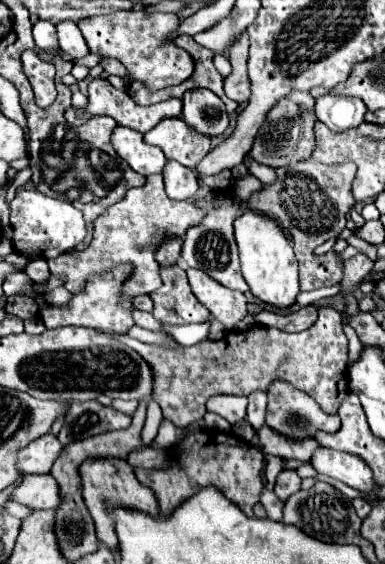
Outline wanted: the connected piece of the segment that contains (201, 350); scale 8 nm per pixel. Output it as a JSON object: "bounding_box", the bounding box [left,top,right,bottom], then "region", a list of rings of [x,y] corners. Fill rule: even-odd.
{"bounding_box":[110,307,348,427],"region":[[[320,307],[316,323],[300,333],[286,333],[276,327],[264,327],[264,325],[254,325],[246,331],[238,331],[236,335],[228,335],[218,341],[204,339],[192,347],[176,345],[176,347],[158,347],[158,345],[146,345],[138,339],[132,339],[128,335],[116,333],[110,337],[122,341],[124,345],[132,347],[136,353],[140,353],[150,365],[152,371],[156,373],[154,381],[154,401],[160,405],[164,419],[170,419],[176,427],[188,427],[196,421],[200,421],[206,413],[206,399],[212,395],[242,395],[248,397],[254,391],[268,391],[270,383],[274,381],[284,381],[290,383],[292,387],[308,393],[320,407],[322,411],[334,415],[338,409],[338,385],[346,377],[346,367],[348,367],[348,339],[342,331],[342,315],[334,307]]]}

